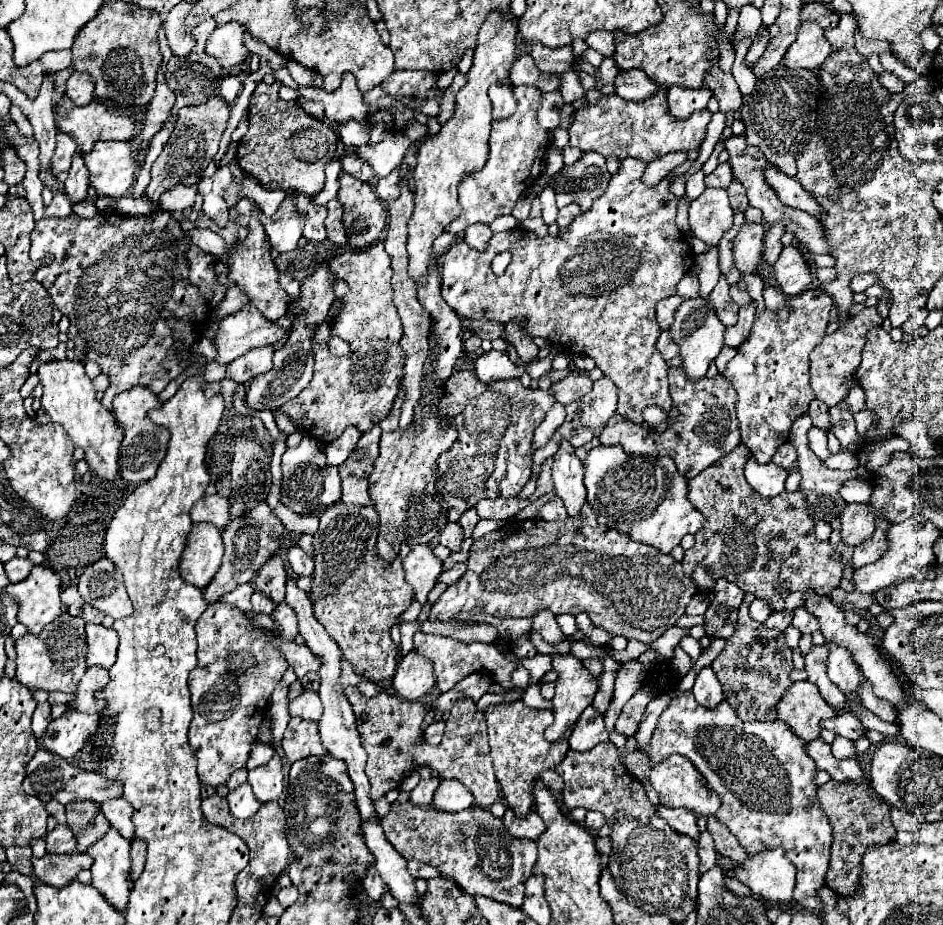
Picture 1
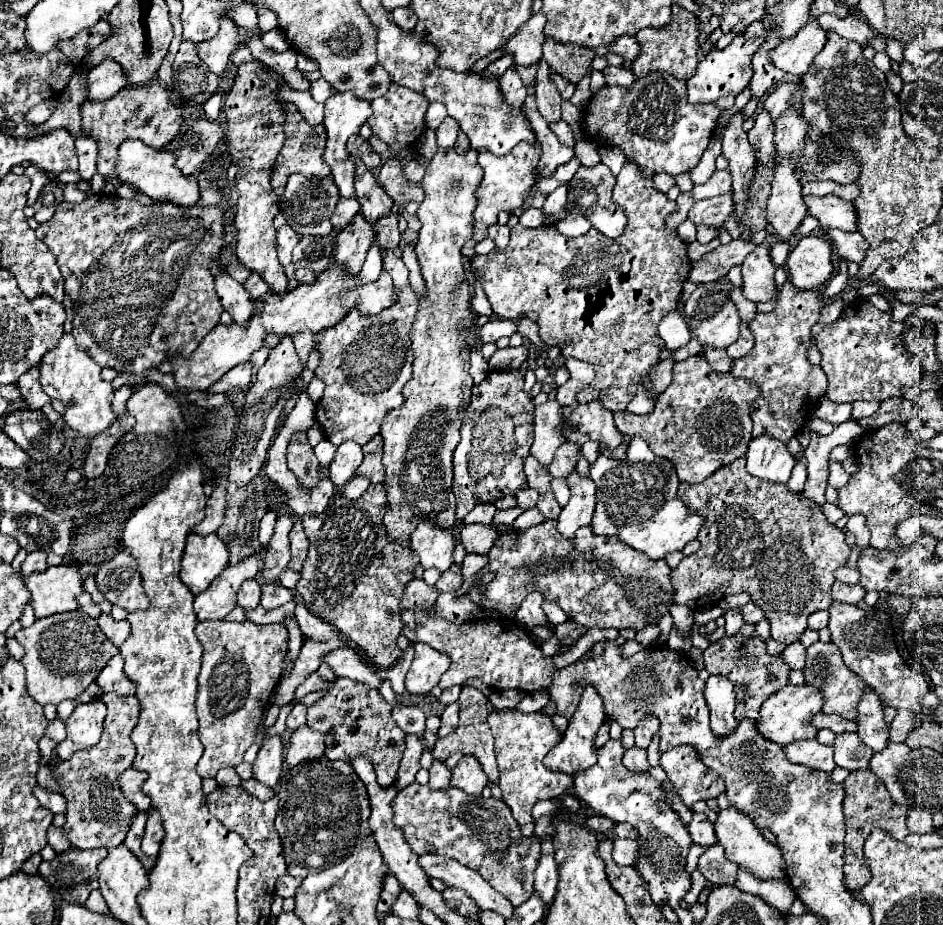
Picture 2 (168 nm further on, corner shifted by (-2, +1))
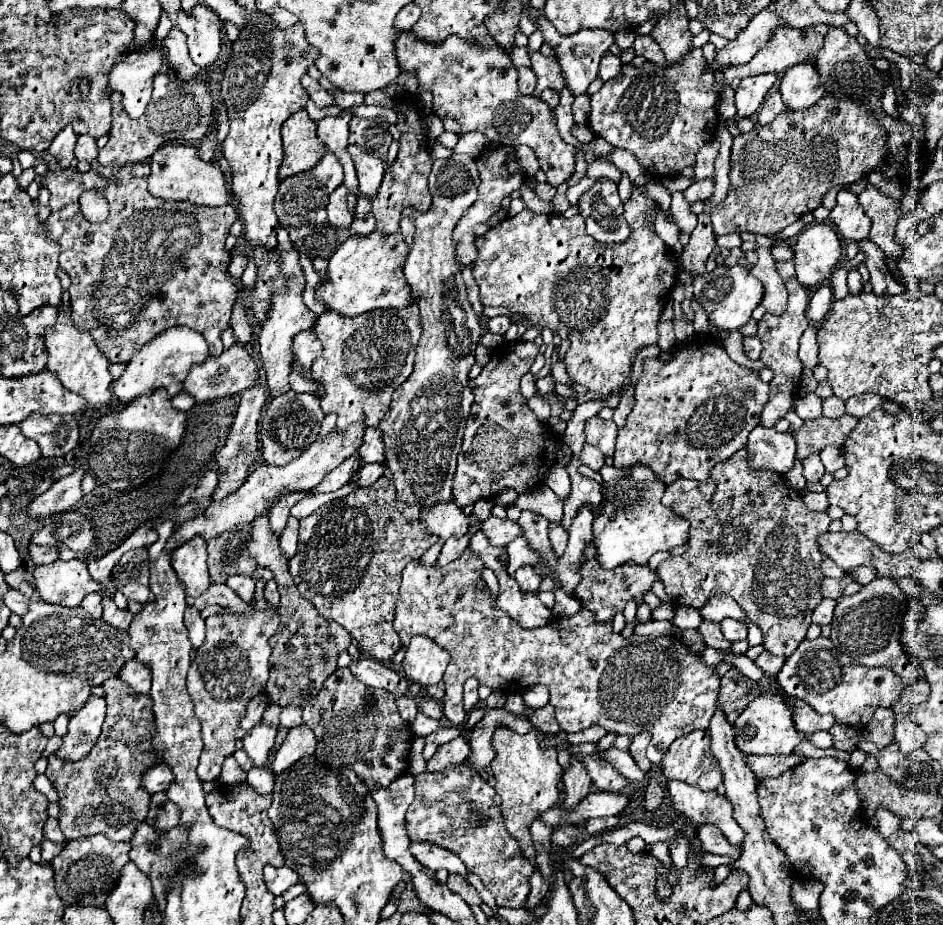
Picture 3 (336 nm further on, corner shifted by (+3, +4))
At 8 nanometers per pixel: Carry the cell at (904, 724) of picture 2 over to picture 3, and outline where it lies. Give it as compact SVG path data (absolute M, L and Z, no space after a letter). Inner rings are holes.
M899 713L895 723L895 743L901 747L901 751L903 753L917 751L925 745L925 741L927 741L927 735L923 733L915 717L911 713Z

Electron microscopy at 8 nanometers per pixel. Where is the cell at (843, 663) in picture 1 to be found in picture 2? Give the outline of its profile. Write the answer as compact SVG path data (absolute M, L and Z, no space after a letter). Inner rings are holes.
M866 688L866 692L860 696L858 702L856 724L860 742L870 746L874 752L884 750L888 744L888 726L884 722L882 710L884 706L880 704L880 698L870 688Z

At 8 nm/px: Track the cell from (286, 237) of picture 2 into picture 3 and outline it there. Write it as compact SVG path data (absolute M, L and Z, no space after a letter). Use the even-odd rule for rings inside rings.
M295 249L291 251L283 251L281 253L281 269L285 275L289 275L289 287L285 287L279 295L273 295L273 307L265 319L265 323L261 323L261 333L257 335L259 341L259 355L265 367L265 379L267 379L267 391L269 397L279 397L283 393L287 393L291 389L289 385L289 373L291 373L291 359L293 359L293 351L291 351L291 343L293 337L301 331L307 331L313 327L313 319L317 319L307 305L303 303L303 285L305 285L305 275L301 271L299 265L299 253Z

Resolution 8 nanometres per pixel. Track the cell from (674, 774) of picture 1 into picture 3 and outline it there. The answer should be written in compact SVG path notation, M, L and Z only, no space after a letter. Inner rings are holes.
M693 731L671 743L661 769L667 779L699 785L703 791L715 791L723 781L719 763L711 755L711 737L707 731Z

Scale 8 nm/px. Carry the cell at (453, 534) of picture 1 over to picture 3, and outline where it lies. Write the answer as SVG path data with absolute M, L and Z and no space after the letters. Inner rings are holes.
M489 517L487 521L481 523L481 531L489 537L489 541L493 545L501 545L501 547L507 547L515 537L523 535L519 523L513 523L509 519L499 519L499 517Z

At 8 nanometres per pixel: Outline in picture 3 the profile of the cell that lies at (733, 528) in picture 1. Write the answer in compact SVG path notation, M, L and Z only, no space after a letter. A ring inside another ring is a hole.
M741 449L731 459L715 465L705 481L677 479L667 485L663 503L691 523L687 541L689 551L679 557L669 557L667 565L663 561L657 569L665 583L665 591L675 605L701 609L711 595L731 595L745 611L745 621L755 623L761 629L765 649L773 655L789 657L805 639L807 627L811 625L811 613L823 599L819 595L819 581L823 579L819 563L825 555L819 551L815 539L829 531L829 515L807 509L801 493L791 489L777 471L753 471L747 463L747 449Z

